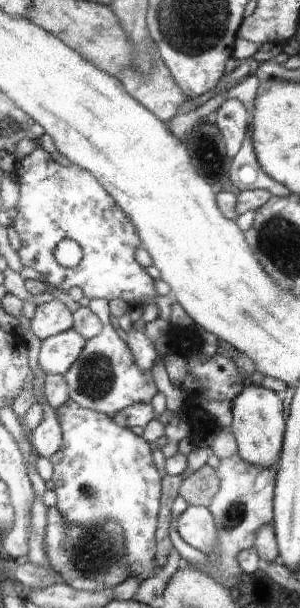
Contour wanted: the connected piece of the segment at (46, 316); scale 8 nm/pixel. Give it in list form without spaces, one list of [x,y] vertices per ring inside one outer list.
[[[57,299],[37,305],[33,318],[30,320],[30,328],[39,338],[47,340],[51,336],[70,330],[74,320],[67,306]]]

